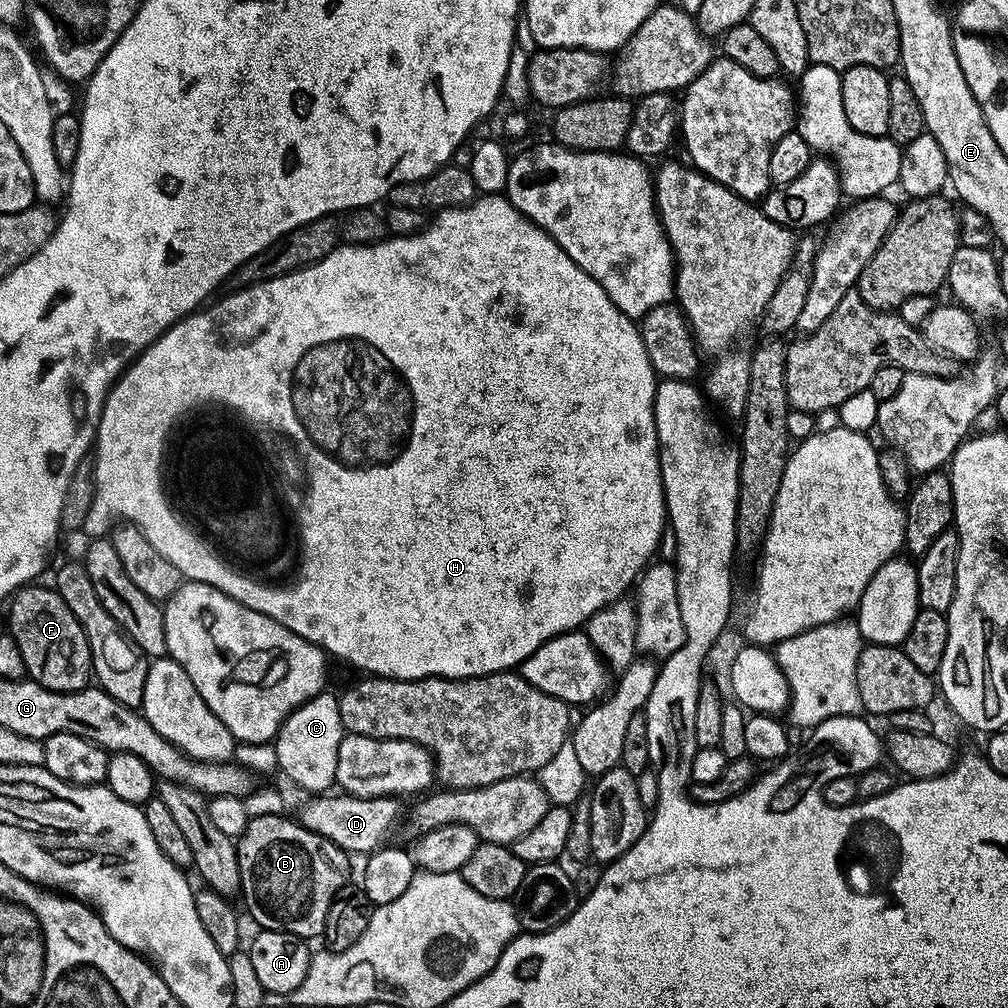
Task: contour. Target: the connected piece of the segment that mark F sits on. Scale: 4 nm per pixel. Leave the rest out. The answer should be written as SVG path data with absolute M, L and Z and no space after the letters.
M24 586L11 597L7 631L18 642L22 660L26 662L27 679L55 692L80 692L93 679L90 642L84 627L74 618L74 610L62 602L55 587Z

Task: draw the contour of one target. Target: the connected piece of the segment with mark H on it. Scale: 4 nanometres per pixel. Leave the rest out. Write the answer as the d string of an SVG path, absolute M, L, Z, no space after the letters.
M481 195L464 208L445 208L433 220L436 221L417 236L393 235L378 244L337 246L317 264L273 280L264 280L260 284L241 287L236 290L240 292L222 297L213 308L205 307L194 311L165 330L142 355L136 357L121 372L120 379L113 384L104 400L104 409L96 423L94 441L95 492L83 527L89 532L89 537L103 537L117 518L134 524L142 530L142 534L146 534L146 538L150 538L154 550L158 550L162 558L170 558L170 562L178 566L181 577L222 590L222 594L242 602L242 606L250 606L250 610L258 610L258 614L274 618L274 622L306 638L306 642L318 645L329 657L337 656L338 659L361 668L364 671L361 673L369 677L385 676L391 680L421 680L431 676L465 680L471 676L507 672L530 658L530 654L534 654L534 650L538 650L538 646L542 646L550 638L563 632L577 631L581 626L587 625L595 612L621 599L627 593L624 591L633 587L637 577L652 564L659 553L660 539L666 534L668 518L668 508L664 504L664 483L660 473L660 443L654 422L658 377L650 362L650 354L646 354L637 321L618 310L610 294L606 294L606 290L602 290L602 286L598 286L598 282L594 282L594 278L586 274L586 270L582 270L582 266L578 266L578 262L574 262L574 258L570 258L570 254L566 254L566 250L562 250L558 242L554 242L549 232L522 215L510 203L507 195Z

